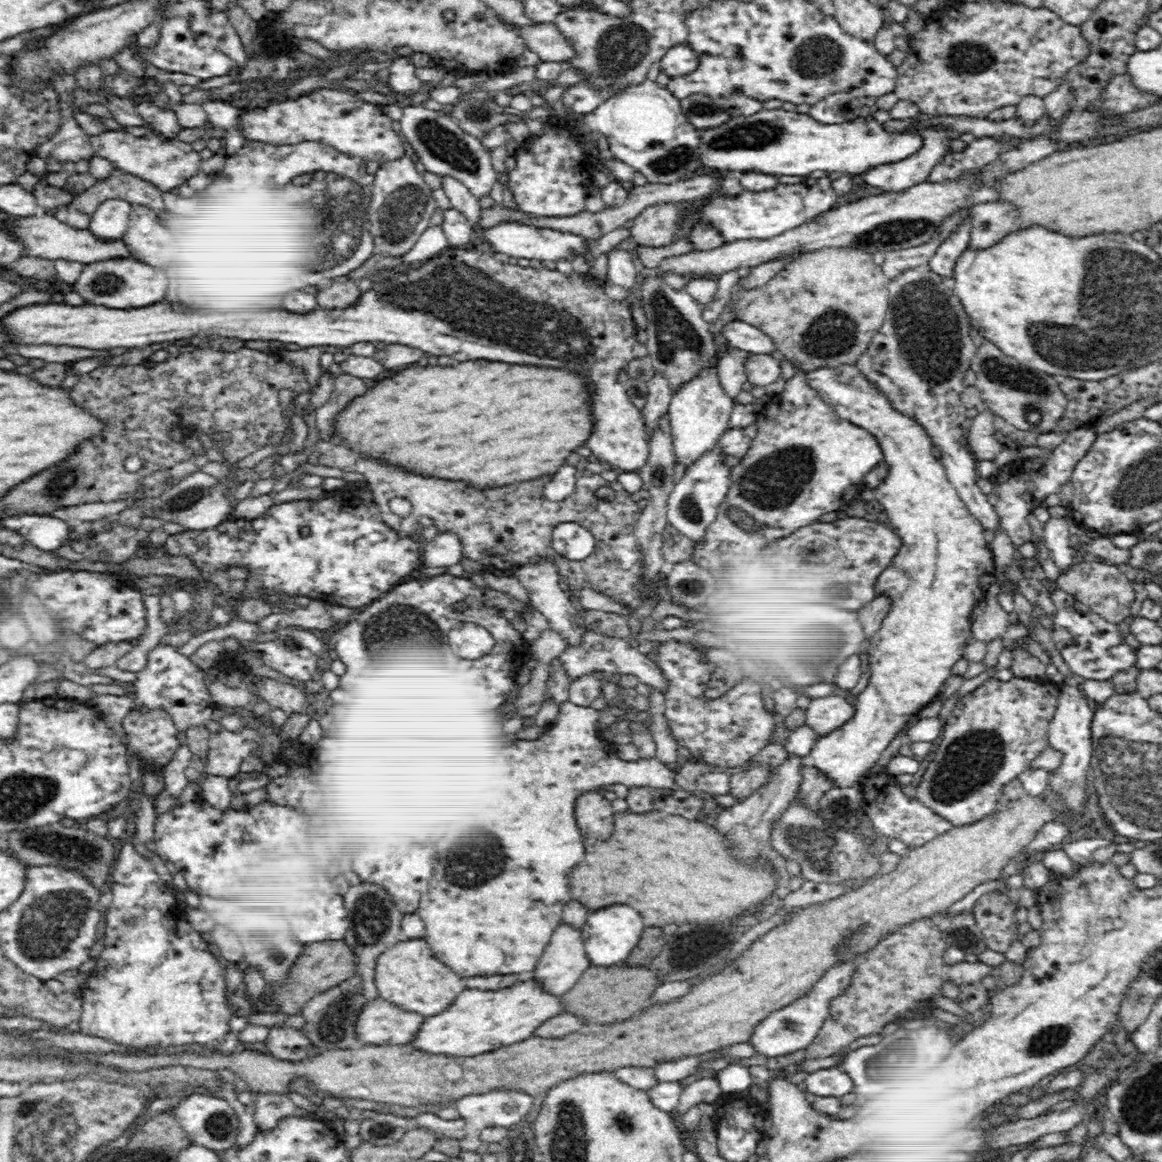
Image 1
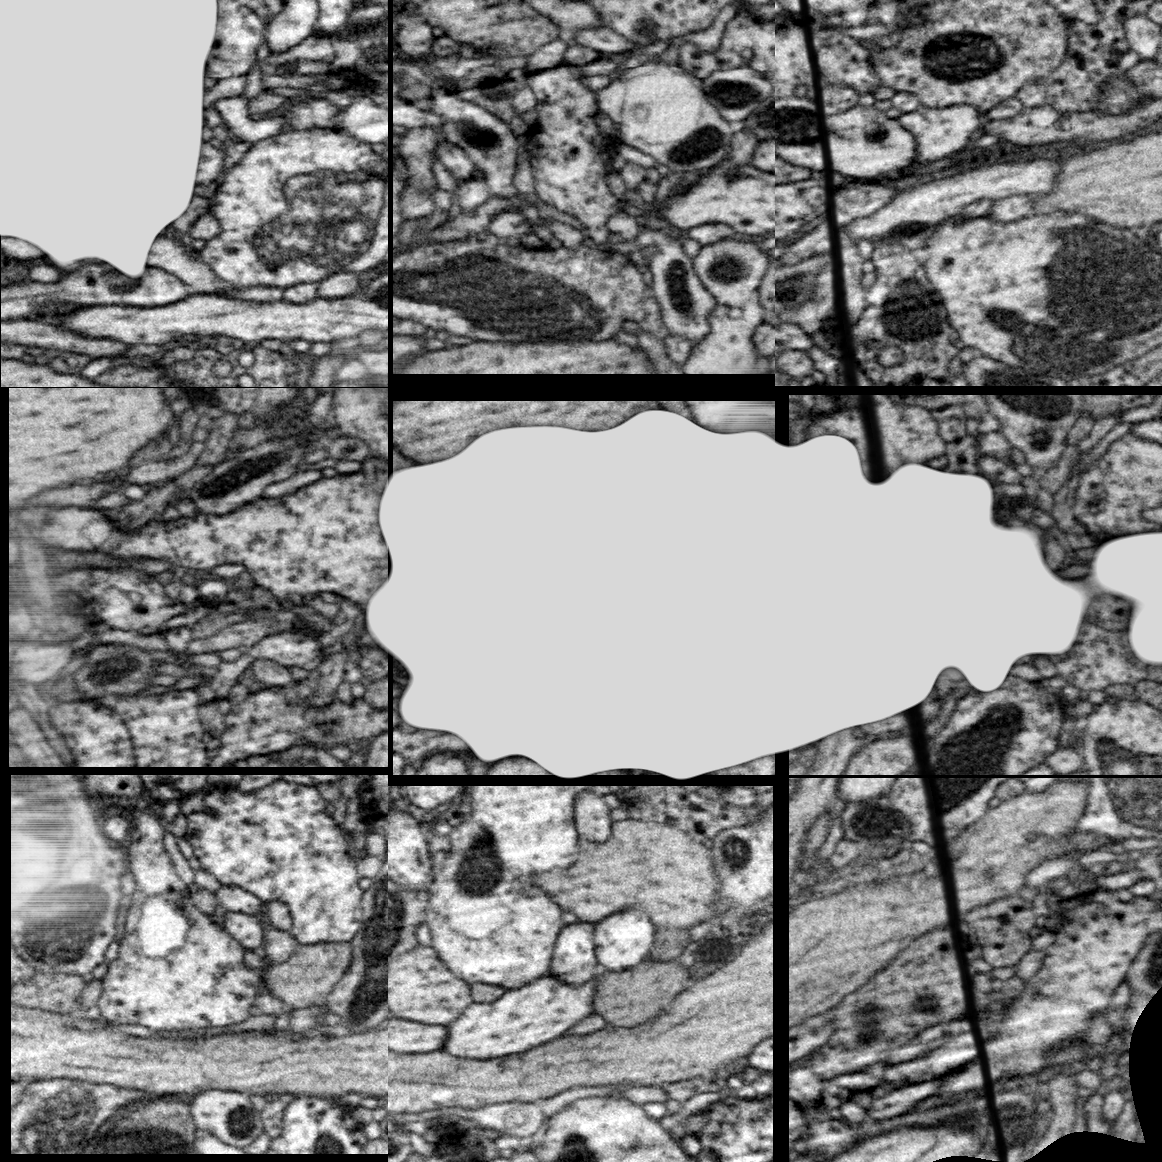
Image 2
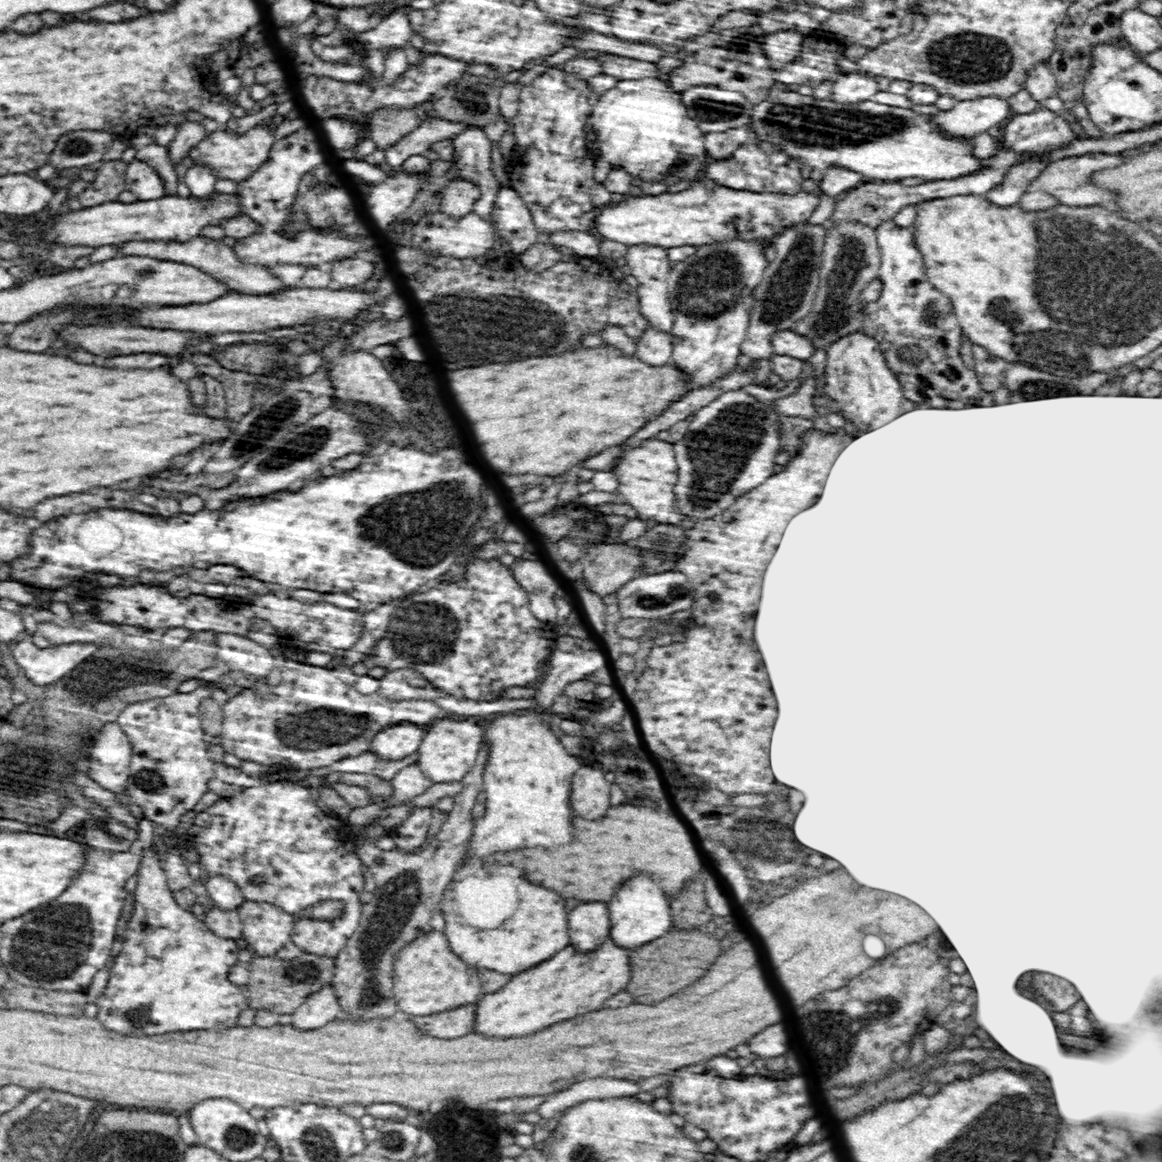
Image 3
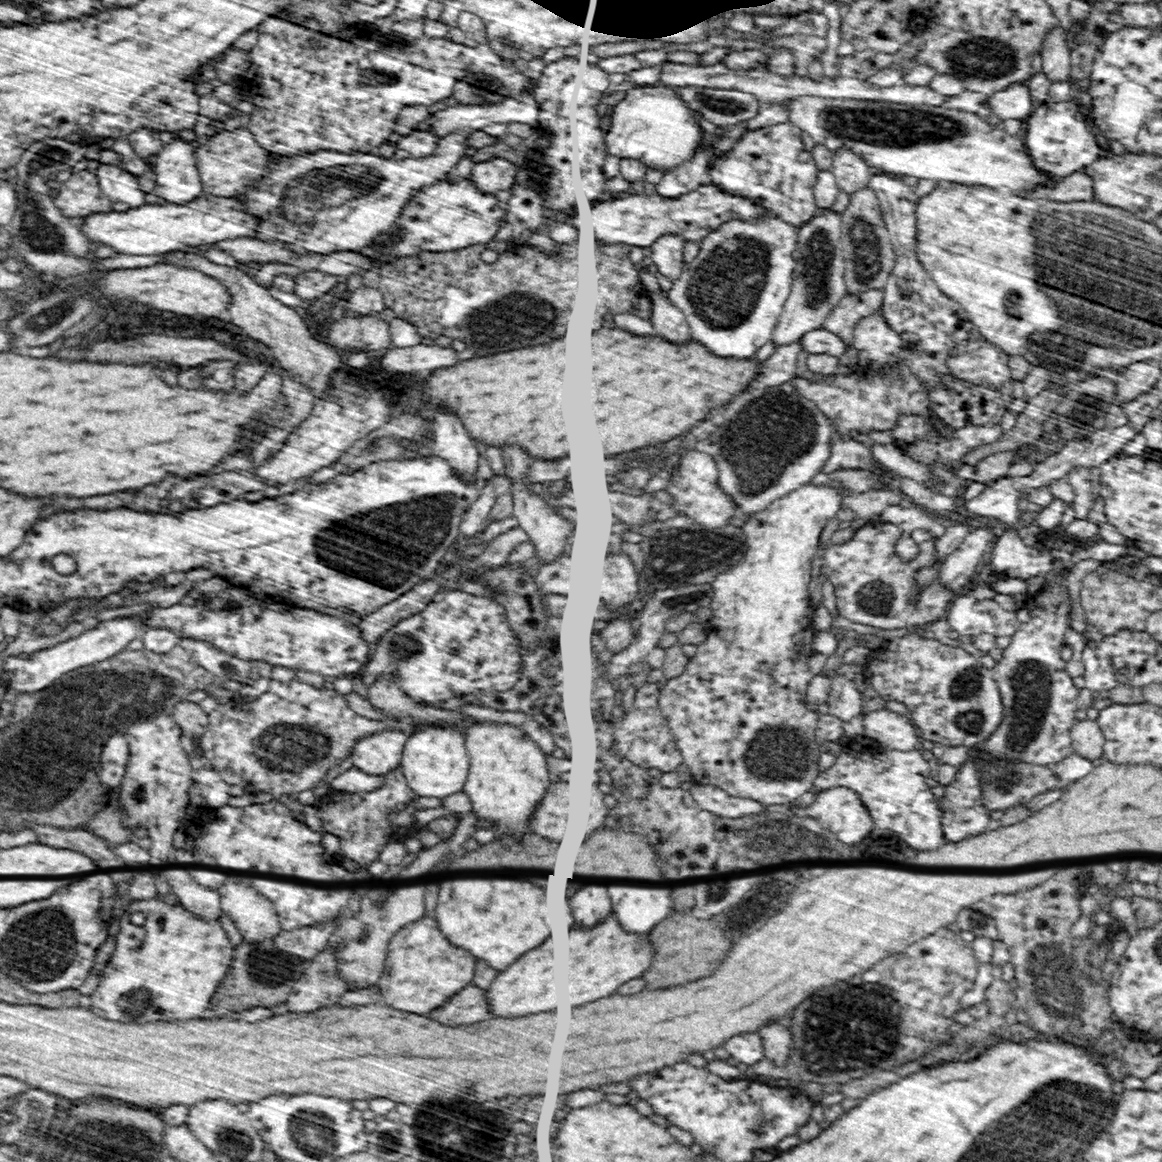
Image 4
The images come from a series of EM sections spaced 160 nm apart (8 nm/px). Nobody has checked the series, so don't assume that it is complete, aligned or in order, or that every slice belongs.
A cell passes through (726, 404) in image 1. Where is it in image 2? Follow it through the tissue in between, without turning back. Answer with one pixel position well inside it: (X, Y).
(730, 269)

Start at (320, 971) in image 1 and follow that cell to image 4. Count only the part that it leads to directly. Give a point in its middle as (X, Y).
(260, 976)

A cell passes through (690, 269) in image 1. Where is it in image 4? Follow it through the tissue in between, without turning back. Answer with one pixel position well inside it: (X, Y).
(1122, 181)

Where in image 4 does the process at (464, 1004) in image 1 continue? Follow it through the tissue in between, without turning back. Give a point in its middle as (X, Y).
(585, 965)

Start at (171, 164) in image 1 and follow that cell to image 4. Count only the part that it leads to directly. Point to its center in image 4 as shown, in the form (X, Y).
(229, 160)

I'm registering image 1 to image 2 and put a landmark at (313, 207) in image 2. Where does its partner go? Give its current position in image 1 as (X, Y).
(309, 209)

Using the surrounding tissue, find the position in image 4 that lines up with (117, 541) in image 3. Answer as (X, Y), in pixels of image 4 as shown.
(98, 548)

